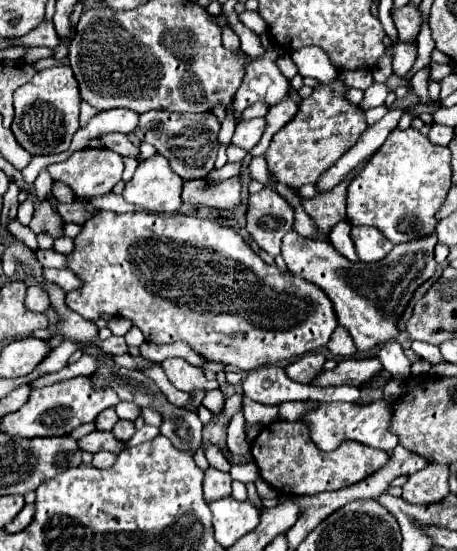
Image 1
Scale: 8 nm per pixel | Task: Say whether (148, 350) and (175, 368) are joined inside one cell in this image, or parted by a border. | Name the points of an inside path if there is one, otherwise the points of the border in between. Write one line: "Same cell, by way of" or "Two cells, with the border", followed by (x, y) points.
Two cells, with the border (160, 362), (168, 358), (178, 357), (185, 359), (191, 365), (197, 366), (197, 368), (201, 368)

